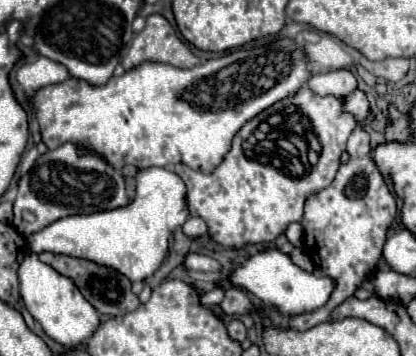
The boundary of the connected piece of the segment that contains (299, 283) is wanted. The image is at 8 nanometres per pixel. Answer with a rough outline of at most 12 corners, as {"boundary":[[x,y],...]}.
{"boundary":[[279,250],[251,256],[231,282],[285,316],[329,302],[333,278]]}

